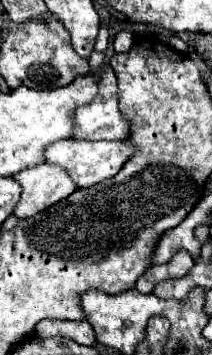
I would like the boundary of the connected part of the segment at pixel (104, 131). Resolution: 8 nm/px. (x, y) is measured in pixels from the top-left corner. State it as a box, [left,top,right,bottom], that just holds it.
[74,69,130,141]

